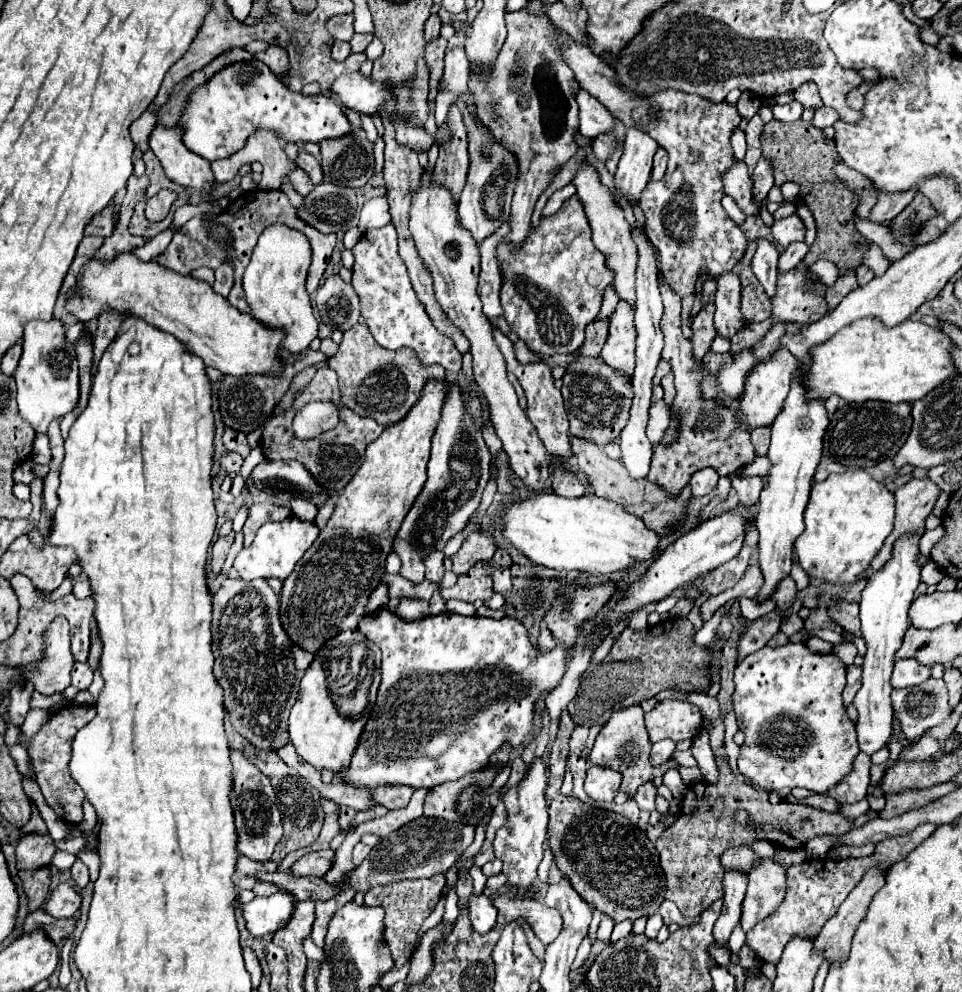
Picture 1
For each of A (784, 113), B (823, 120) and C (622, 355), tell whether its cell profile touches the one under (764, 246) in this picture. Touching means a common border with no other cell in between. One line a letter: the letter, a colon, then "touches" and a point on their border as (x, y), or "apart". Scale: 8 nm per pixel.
A: apart
B: apart
C: apart

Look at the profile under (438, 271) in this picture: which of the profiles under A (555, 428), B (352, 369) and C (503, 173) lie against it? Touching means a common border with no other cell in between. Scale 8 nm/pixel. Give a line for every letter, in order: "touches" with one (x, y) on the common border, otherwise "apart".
A: touches (541, 440)
B: apart
C: touches (462, 224)

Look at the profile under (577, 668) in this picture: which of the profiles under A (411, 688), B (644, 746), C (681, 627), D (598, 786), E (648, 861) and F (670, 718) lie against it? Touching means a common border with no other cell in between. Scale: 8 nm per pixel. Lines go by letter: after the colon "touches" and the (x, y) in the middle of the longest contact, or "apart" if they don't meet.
A: touches (563, 675)
B: apart
C: touches (578, 687)
D: apart
E: touches (559, 723)
F: apart

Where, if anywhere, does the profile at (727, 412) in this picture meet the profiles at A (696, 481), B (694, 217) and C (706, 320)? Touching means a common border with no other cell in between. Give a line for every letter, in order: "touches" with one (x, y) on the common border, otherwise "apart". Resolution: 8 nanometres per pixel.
A: touches (701, 469)
B: touches (671, 287)
C: touches (693, 351)

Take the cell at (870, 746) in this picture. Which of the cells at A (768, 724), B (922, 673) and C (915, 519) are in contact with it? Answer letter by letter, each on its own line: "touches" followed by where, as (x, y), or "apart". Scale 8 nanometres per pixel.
A: touches (856, 738)
B: touches (891, 674)
C: touches (891, 547)

